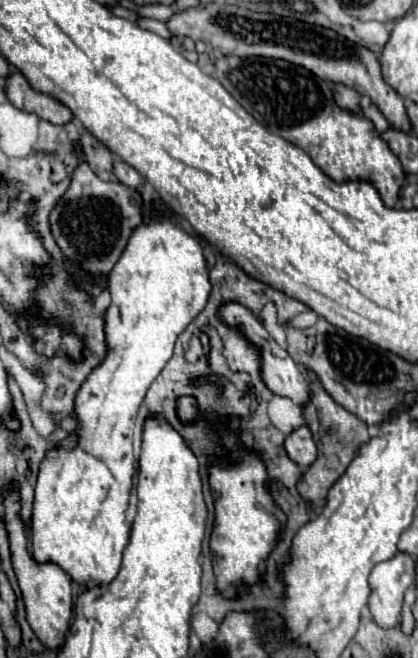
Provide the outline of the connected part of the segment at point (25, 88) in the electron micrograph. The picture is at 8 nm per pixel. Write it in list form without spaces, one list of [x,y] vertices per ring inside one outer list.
[[[20,72],[10,74],[6,94],[8,94],[8,100],[16,108],[30,112],[30,114],[36,114],[40,120],[46,120],[50,124],[62,126],[62,124],[68,124],[72,120],[72,112],[66,106],[62,106],[60,102],[52,100],[46,94],[32,90],[28,80]]]

